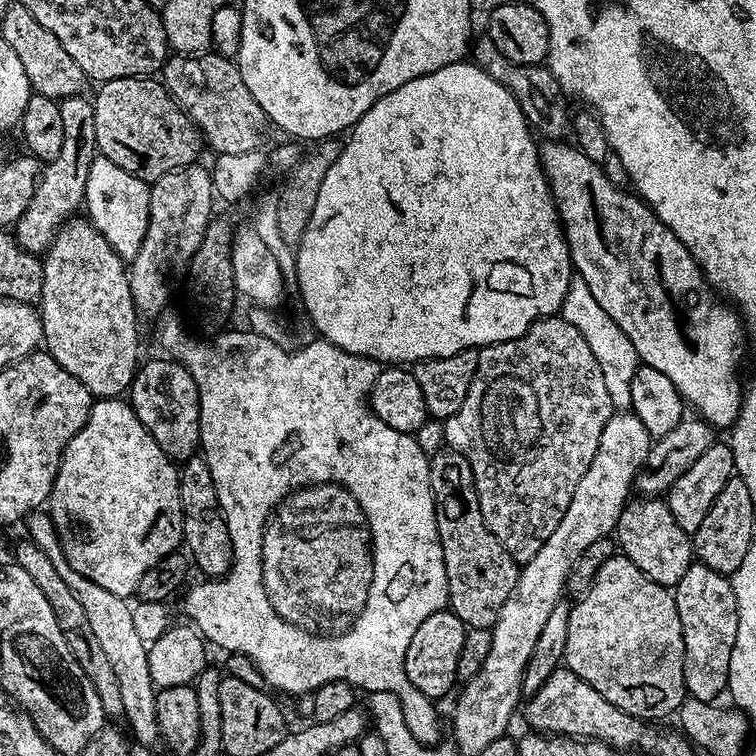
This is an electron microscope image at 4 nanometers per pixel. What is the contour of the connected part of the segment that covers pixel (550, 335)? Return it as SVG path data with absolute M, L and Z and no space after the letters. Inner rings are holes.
M546 316L536 321L518 338L510 342L498 342L490 344L486 348L479 349L478 370L474 374L474 382L470 382L470 390L466 390L466 398L462 406L458 406L458 414L454 414L449 420L443 421L444 441L449 448L458 450L470 462L470 470L474 474L474 486L478 490L478 506L482 506L482 518L484 525L506 546L509 554L516 559L517 565L523 566L542 550L542 542L554 534L554 526L562 522L562 514L566 514L566 506L570 506L570 498L574 498L574 490L578 482L582 482L582 474L590 470L590 461L598 451L598 442L602 438L602 430L606 422L614 414L610 393L606 390L606 381L602 379L602 366L598 366L598 358L594 358L590 346L586 346L586 338L570 326L563 316Z

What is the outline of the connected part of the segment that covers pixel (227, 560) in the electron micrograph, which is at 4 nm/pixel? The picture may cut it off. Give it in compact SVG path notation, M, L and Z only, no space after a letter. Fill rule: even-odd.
M195 454L179 465L180 485L178 494L184 511L184 539L187 555L191 563L204 571L208 578L219 578L230 570L232 565L232 543L228 527L220 513L220 503L214 490L214 478L210 466L206 466L203 455Z

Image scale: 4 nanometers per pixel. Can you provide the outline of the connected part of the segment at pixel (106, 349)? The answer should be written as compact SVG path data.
M73 218L67 220L67 222L56 231L56 237L53 238L51 246L48 247L47 252L43 253L42 256L44 262L44 285L42 286L42 298L38 305L42 330L44 331L42 344L47 352L56 359L58 366L62 366L62 370L74 374L74 378L78 378L82 382L82 386L86 386L86 390L92 392L93 397L120 398L129 391L132 380L136 376L138 361L141 359L140 332L136 329L138 313L134 306L134 302L132 301L132 295L130 294L128 268L126 267L125 260L123 260L123 258L114 250L114 246L110 246L110 242L106 242L106 238L102 238L102 234L98 234L98 230L92 225L91 220L87 218L79 219L80 218Z

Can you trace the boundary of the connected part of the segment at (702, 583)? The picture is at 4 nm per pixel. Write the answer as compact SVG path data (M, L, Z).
M694 562L682 574L682 582L674 589L678 606L678 622L682 622L682 638L684 639L684 686L687 695L696 702L716 702L725 695L730 674L730 654L734 650L734 642L738 634L738 602L732 589L732 581L718 570L710 570L710 566Z

